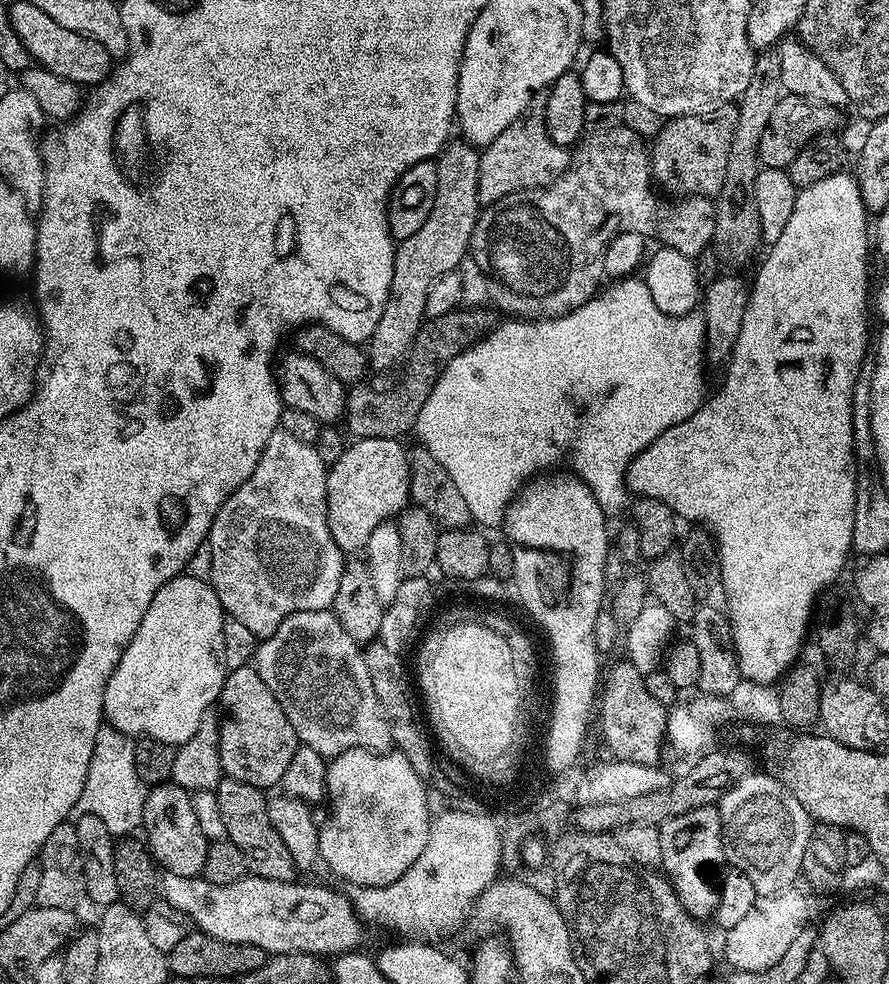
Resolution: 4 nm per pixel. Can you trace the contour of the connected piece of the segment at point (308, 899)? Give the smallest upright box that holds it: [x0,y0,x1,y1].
[162,875,365,954]

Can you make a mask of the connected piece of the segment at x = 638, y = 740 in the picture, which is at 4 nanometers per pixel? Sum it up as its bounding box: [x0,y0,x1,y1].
[598,662,668,765]

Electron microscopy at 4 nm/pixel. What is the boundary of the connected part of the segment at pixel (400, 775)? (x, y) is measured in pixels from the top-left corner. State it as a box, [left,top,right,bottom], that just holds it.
[320,748,430,888]

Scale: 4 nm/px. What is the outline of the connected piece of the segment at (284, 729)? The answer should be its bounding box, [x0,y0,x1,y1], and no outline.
[218,667,298,790]

